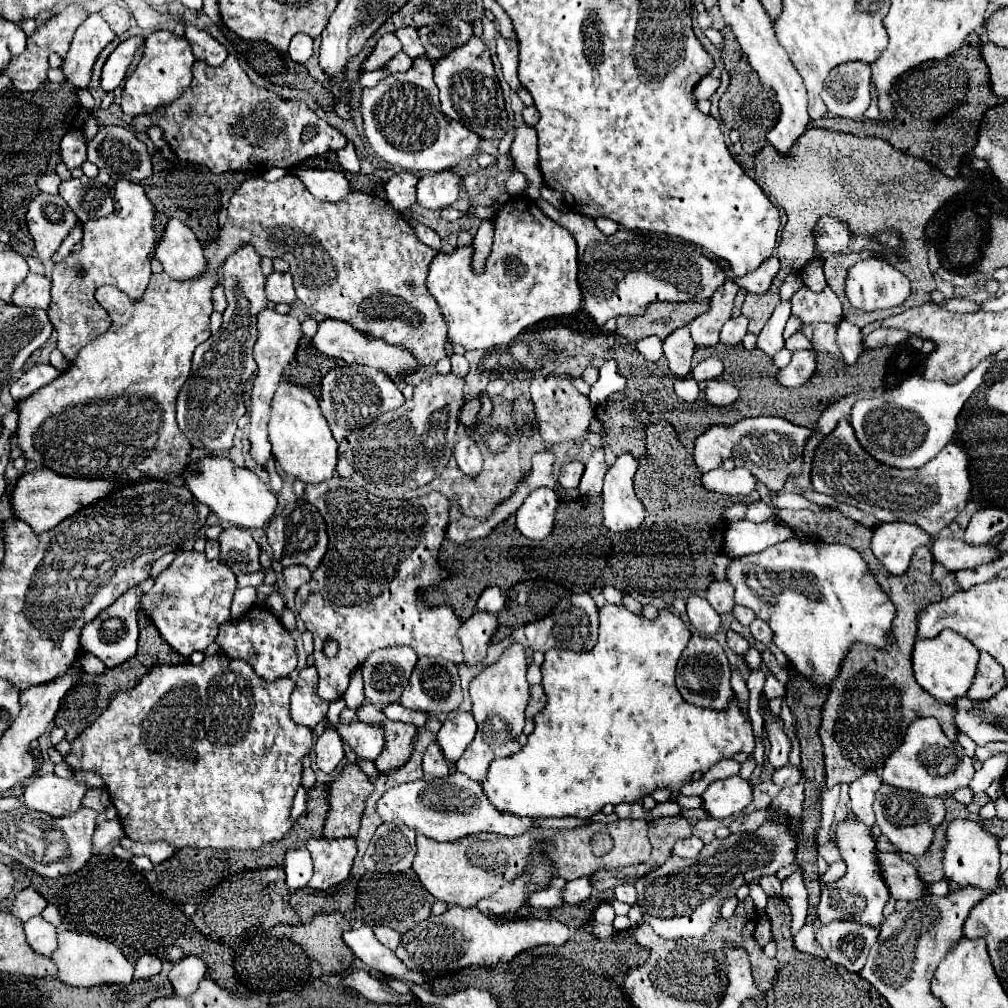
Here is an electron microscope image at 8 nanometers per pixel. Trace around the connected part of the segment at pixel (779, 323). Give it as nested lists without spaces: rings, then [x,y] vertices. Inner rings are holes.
[[[785,300],[785,302],[781,302],[781,304],[775,308],[773,316],[769,318],[769,322],[765,324],[765,328],[763,328],[761,334],[757,336],[757,346],[759,346],[769,358],[773,358],[779,350],[785,348],[783,328],[785,328],[789,316],[791,316],[791,302]]]

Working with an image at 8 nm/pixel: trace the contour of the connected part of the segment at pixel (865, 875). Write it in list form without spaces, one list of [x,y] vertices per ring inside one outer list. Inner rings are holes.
[[[845,820],[837,826],[837,842],[841,848],[841,858],[847,864],[847,874],[833,882],[823,886],[821,900],[817,906],[819,922],[829,924],[833,920],[857,920],[859,924],[869,924],[873,928],[879,928],[883,920],[883,906],[889,900],[889,890],[881,878],[879,864],[875,858],[875,840],[871,838],[871,832],[867,826],[863,826],[859,820]]]

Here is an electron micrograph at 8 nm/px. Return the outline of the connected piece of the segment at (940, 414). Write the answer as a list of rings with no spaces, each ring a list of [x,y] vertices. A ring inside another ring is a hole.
[[[991,354],[981,360],[981,364],[977,364],[977,368],[973,368],[957,384],[933,382],[925,380],[923,376],[909,376],[893,390],[887,390],[883,396],[857,400],[849,416],[857,440],[873,458],[889,466],[919,468],[927,464],[947,446],[947,442],[951,442],[963,404],[973,394],[973,390],[981,386],[983,376],[987,374],[995,358],[997,354]]]

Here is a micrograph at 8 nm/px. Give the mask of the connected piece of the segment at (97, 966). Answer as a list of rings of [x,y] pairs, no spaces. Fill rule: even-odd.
[[[65,924],[59,930],[59,948],[53,952],[51,960],[57,964],[59,980],[69,986],[101,986],[101,984],[131,984],[134,966],[125,958],[125,954],[109,940],[97,938],[89,932],[73,932],[67,930]]]

